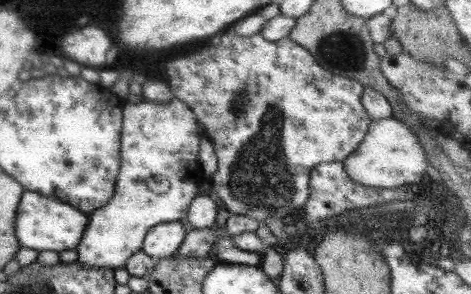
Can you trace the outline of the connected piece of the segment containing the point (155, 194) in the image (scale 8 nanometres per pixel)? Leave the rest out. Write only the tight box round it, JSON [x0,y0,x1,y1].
[74,98,206,269]

